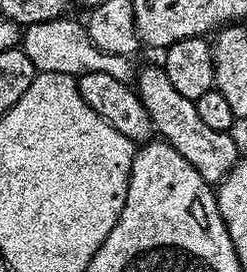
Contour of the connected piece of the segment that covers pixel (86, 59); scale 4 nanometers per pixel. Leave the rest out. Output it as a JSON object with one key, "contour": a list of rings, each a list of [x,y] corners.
{"contour":[[[61,18],[50,22],[38,22],[29,24],[22,32],[22,47],[26,58],[34,62],[37,72],[49,72],[50,74],[70,74],[79,78],[87,72],[101,72],[102,74],[114,74],[114,78],[131,81],[134,76],[133,61],[127,56],[115,56],[106,54],[90,42],[90,34],[83,23],[76,20]]]}

